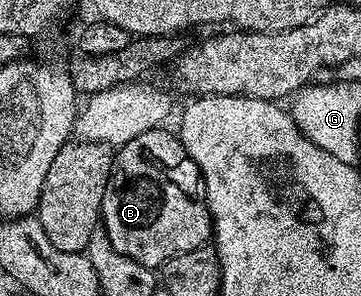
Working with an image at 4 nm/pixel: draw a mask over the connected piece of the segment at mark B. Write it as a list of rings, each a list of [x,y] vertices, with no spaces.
[[[149,129],[114,152],[101,216],[113,249],[152,269],[161,268],[179,253],[208,246],[213,235],[203,174],[187,155],[178,134],[163,130],[167,129]]]

